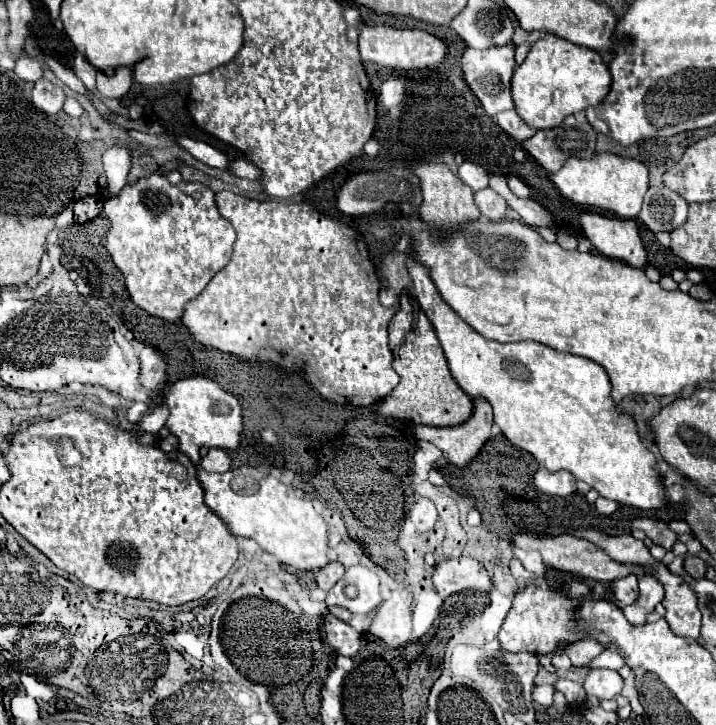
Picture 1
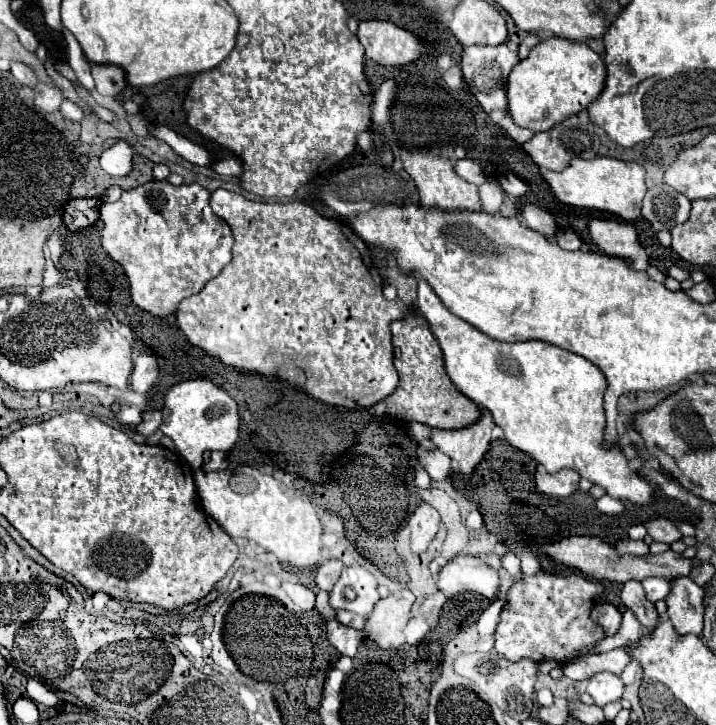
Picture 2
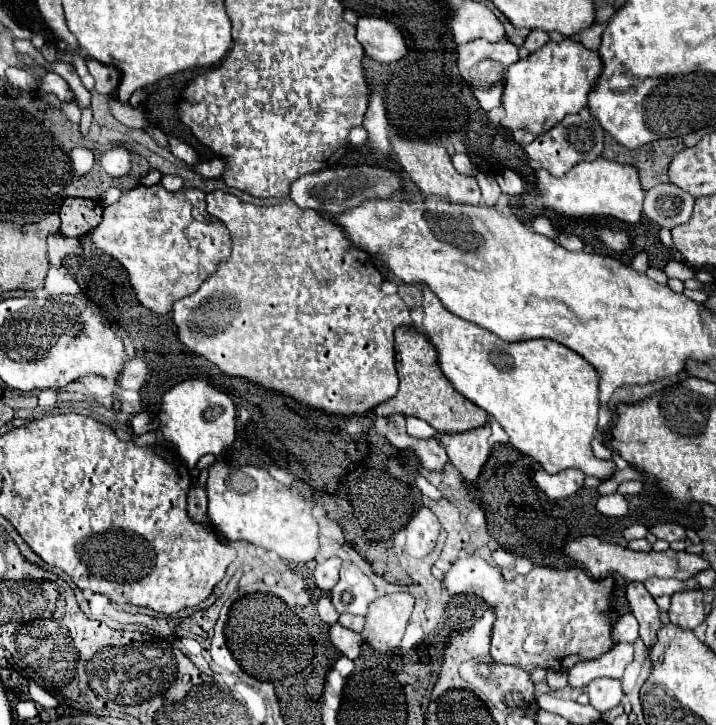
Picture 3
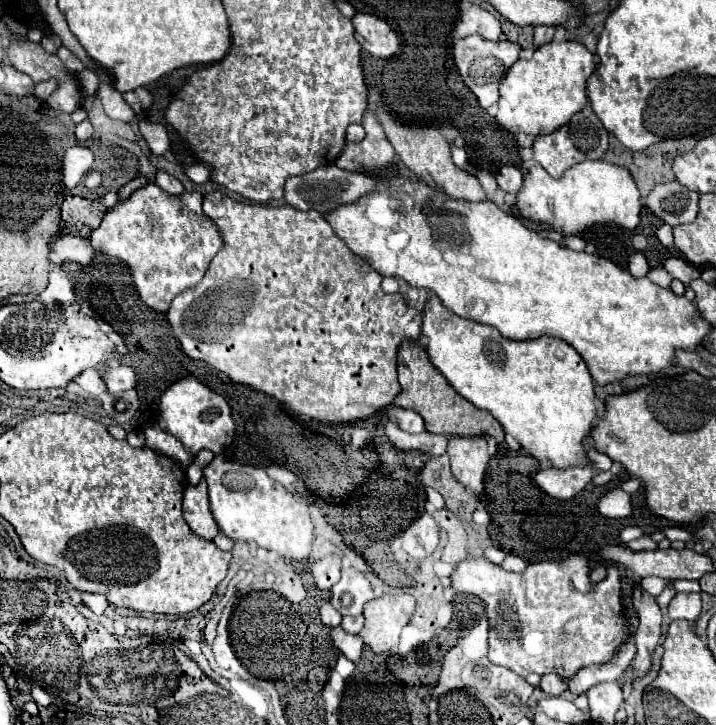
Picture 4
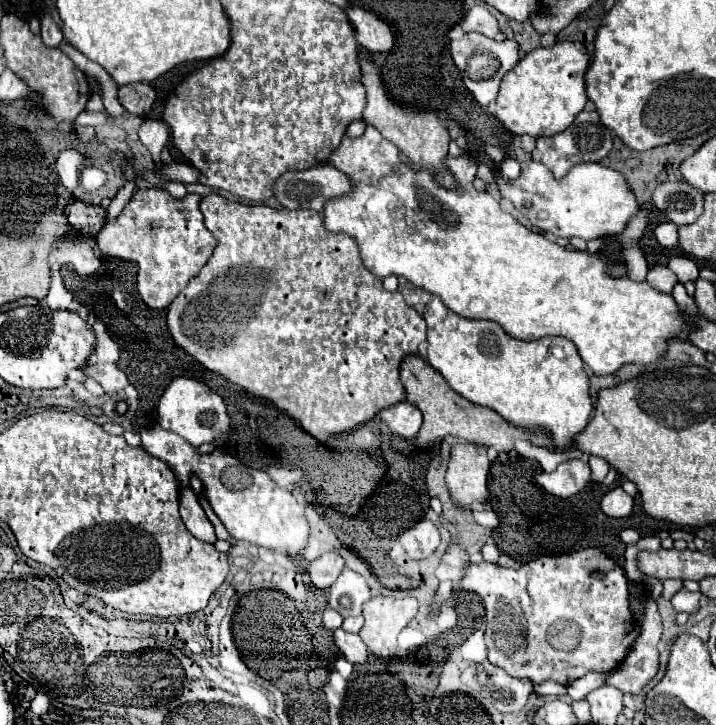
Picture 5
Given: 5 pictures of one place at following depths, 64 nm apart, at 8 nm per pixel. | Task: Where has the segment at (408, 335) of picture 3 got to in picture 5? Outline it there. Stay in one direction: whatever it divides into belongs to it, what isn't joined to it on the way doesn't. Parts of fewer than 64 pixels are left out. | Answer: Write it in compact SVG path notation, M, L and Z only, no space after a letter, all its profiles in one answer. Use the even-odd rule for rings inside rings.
M412 354L412 356L406 356L402 360L400 380L402 380L404 390L406 390L406 402L420 408L420 412L424 416L422 430L414 438L414 444L418 448L426 448L428 444L442 440L446 436L454 436L454 438L474 442L474 444L494 446L498 452L510 452L514 448L514 438L530 440L534 446L550 446L548 438L542 432L534 432L534 434L520 432L520 428L512 428L510 424L506 424L506 420L500 418L494 410L484 408L484 406L476 406L476 404L468 402L466 398L462 398L458 392L454 392L448 386L444 376L440 376L440 372L436 372L420 354Z

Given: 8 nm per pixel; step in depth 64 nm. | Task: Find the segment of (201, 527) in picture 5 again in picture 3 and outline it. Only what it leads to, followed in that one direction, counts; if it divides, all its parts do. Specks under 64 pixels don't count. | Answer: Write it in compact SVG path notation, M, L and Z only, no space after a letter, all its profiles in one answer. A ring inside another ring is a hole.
M206 470L200 472L200 484L198 486L192 486L190 488L190 494L188 494L188 512L194 520L202 522L202 524L208 524L208 514L206 514L206 492L204 492L204 480L206 480Z

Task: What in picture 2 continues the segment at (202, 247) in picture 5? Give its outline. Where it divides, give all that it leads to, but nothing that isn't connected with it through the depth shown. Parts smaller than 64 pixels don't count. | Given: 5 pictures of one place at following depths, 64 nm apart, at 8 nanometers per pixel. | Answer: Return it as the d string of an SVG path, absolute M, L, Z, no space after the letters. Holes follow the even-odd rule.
M150 180L148 184L122 192L118 202L104 204L100 216L106 224L106 228L102 230L102 242L118 242L112 250L106 248L106 252L110 252L112 260L118 260L118 264L122 266L130 284L130 298L132 298L132 292L138 292L138 302L134 298L132 302L154 316L166 318L176 314L178 304L184 298L198 294L202 286L206 286L208 280L218 276L220 270L232 260L234 236L230 232L230 226L222 222L220 216L214 216L210 208L210 192L200 184L172 186L166 180Z

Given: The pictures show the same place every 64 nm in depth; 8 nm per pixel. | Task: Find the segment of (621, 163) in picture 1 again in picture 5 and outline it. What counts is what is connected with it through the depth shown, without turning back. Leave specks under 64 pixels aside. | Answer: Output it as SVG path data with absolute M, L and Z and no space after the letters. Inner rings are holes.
M530 162L522 170L518 180L506 182L498 172L494 180L502 196L508 198L518 210L522 210L522 216L526 220L534 222L536 228L544 232L552 230L554 236L562 238L578 236L592 240L598 236L620 234L640 210L634 192L630 192L630 186L626 184L626 178L620 172L604 166L602 162L578 164L570 168L570 172L562 180L556 180L546 166Z

